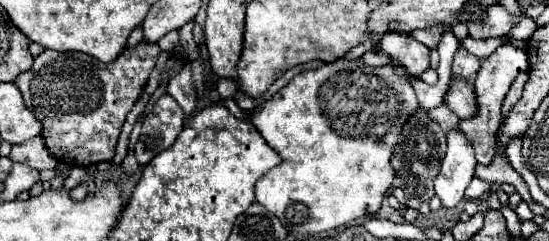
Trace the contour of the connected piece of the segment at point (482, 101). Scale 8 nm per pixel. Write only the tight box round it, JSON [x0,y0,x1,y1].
[459,45,529,163]

